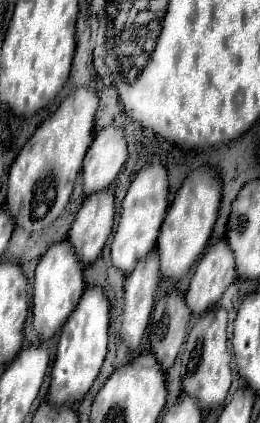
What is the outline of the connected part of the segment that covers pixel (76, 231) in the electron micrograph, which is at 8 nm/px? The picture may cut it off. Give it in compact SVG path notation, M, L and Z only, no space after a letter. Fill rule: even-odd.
M101 190L97 194L87 196L75 216L75 222L69 230L69 242L73 244L75 254L83 264L95 262L111 234L115 216L113 202L113 192Z

